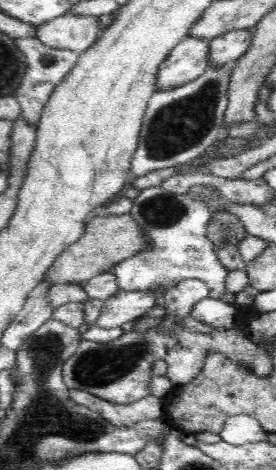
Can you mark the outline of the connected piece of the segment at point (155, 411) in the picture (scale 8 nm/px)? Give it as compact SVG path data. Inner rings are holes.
M69 389L67 393L75 403L101 415L103 419L117 428L121 426L128 428L143 420L156 420L164 414L163 398L151 396L151 394L143 396L143 399L121 405L107 402L88 391Z

